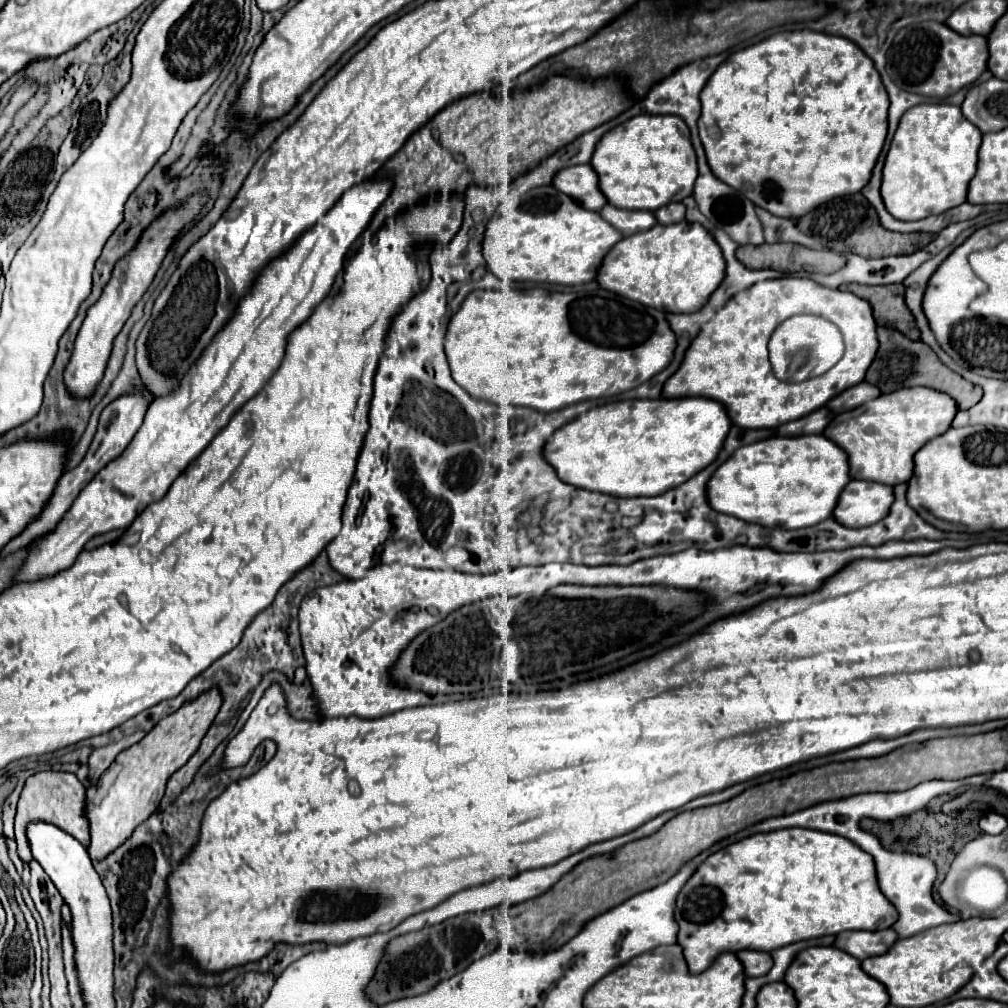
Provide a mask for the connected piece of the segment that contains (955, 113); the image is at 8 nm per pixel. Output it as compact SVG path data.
M915 105L905 111L883 167L881 197L887 211L899 221L919 221L965 203L969 181L977 171L979 147L981 131L963 119L957 105Z

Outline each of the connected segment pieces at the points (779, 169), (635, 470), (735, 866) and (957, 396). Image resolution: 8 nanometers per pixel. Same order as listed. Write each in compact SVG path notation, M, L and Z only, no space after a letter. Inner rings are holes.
M783 31L767 37L761 43L755 43L751 47L745 47L741 51L731 53L711 75L707 85L701 91L701 117L699 117L699 135L707 153L709 167L717 179L723 179L729 187L735 187L735 191L747 195L751 203L757 207L769 211L775 217L785 217L785 219L801 219L803 215L811 213L819 205L843 197L843 195L853 195L859 193L867 181L871 179L871 171L877 163L877 157L883 149L885 137L887 137L887 109L889 109L889 97L887 91L881 83L881 77L877 69L873 67L873 61L849 39L837 37L837 35L827 35L819 31Z
M631 399L595 407L579 419L557 429L545 445L545 459L557 469L561 481L579 489L607 493L613 497L651 497L679 487L697 471L711 465L731 429L727 409L713 399Z
M779 829L757 833L719 849L699 865L679 893L675 907L675 919L679 923L677 943L683 947L691 973L705 971L715 957L725 951L775 951L803 939L837 935L849 929L889 929L895 925L897 917L899 915L893 903L879 891L871 855L845 837L813 829Z
M877 327L877 335L879 335L879 351L867 371L865 381L871 385L877 385L881 389L881 393L891 393L891 391L897 391L903 387L923 385L923 387L931 387L931 389L951 395L957 401L959 409L969 409L975 403L979 403L983 389L979 385L973 385L971 381L963 379L949 367L945 367L939 361L939 357L933 353L933 349L929 345L925 345L923 341L911 341L893 327Z

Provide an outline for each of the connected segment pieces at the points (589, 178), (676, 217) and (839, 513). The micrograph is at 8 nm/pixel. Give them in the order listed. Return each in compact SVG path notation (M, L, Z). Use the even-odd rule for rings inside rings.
M575 165L559 171L553 179L553 185L559 191L571 195L585 209L601 211L603 205L607 205L607 199L599 191L599 179L591 165Z
M669 203L661 209L655 211L655 217L661 225L671 225L671 223L679 223L685 219L685 207L683 203Z
M849 481L839 497L837 507L833 509L833 517L845 527L867 527L887 515L891 499L895 499L893 487L883 483Z

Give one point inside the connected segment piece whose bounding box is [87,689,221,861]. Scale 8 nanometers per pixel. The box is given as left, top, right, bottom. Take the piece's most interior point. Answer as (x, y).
(129, 791)

